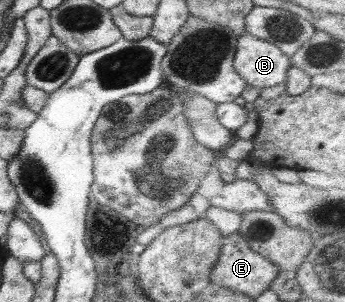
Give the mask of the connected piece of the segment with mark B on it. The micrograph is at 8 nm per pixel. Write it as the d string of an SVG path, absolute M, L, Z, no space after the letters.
M247 33L239 36L233 61L238 74L256 88L285 83L291 66L291 57L278 46Z

